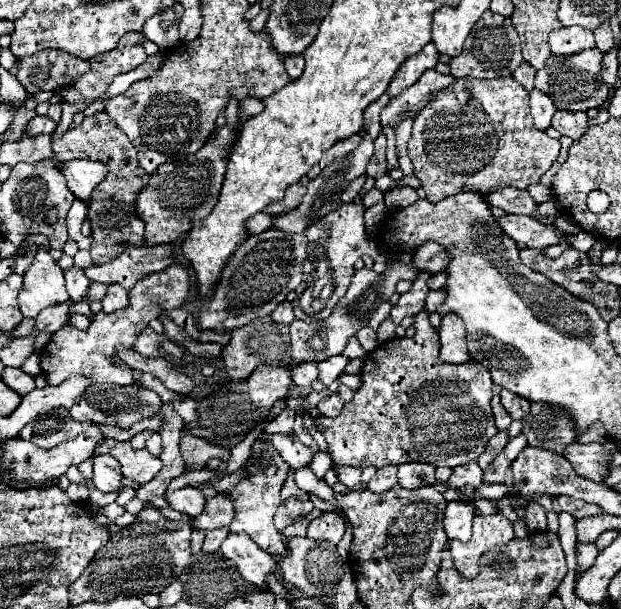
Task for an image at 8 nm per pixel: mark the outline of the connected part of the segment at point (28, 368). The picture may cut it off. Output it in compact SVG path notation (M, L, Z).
M33 352L29 358L27 358L27 362L21 366L21 370L23 372L27 372L29 376L39 376L41 374L41 368L39 368L39 354L37 352Z

